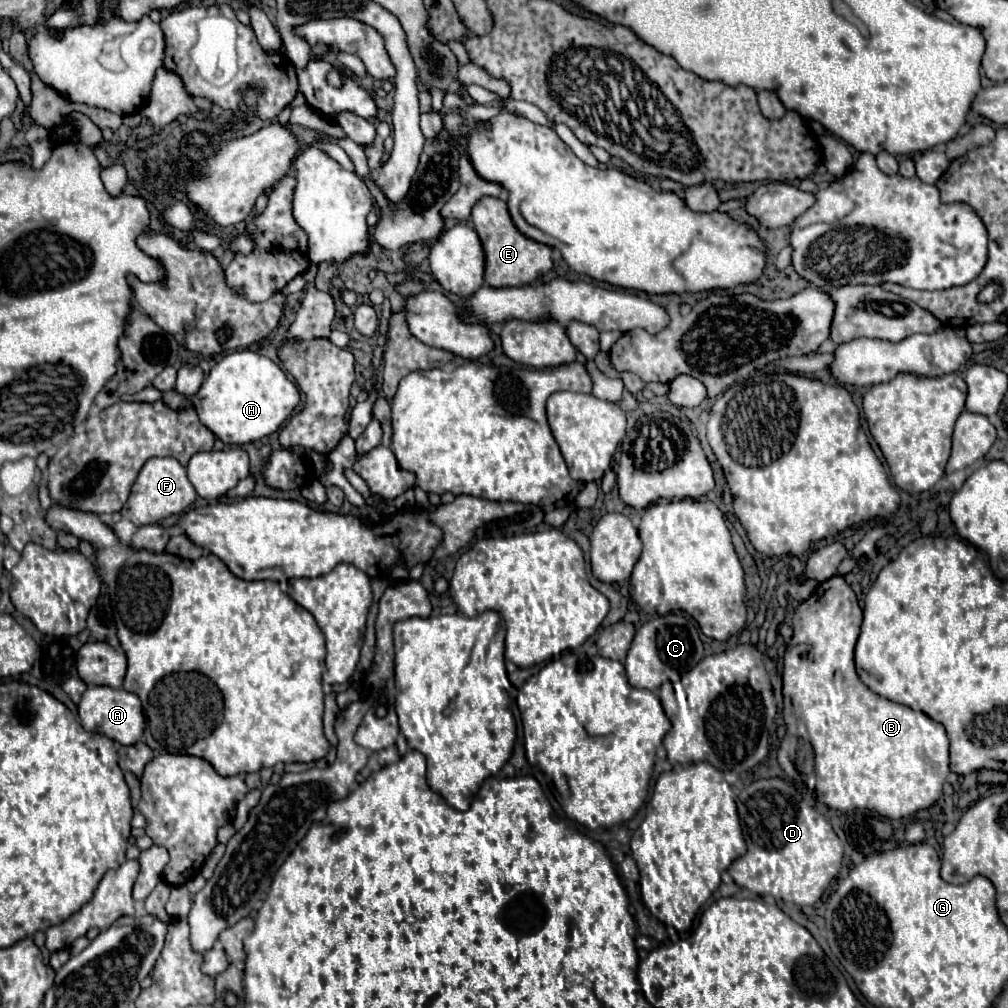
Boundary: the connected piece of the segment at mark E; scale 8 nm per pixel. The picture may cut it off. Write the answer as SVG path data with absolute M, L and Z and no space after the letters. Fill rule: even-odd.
M484 196L482 200L478 200L476 206L472 208L472 222L486 252L484 278L490 286L494 288L526 286L552 270L552 248L524 236L512 222L508 204L504 200L494 196Z

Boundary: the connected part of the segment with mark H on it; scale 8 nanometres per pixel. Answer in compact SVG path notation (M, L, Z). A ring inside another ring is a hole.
M240 350L226 354L206 376L200 390L194 396L178 396L168 400L174 410L194 408L200 422L212 430L224 444L248 444L260 440L280 428L280 424L294 412L300 402L298 388L270 358L252 350Z

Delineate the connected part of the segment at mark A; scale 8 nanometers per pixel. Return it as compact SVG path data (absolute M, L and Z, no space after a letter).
M110 686L88 688L82 694L82 700L78 704L78 716L80 716L80 724L86 732L104 734L122 746L136 744L146 726L144 714L142 714L142 704L140 704L138 696L134 696L132 692L126 692L124 688L110 688Z

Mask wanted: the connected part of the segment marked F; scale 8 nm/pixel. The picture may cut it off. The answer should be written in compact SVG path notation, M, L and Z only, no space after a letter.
M150 458L142 466L132 486L132 494L120 512L136 526L144 526L144 524L160 522L174 514L182 514L192 506L194 500L196 500L196 490L186 476L186 468L176 458Z

